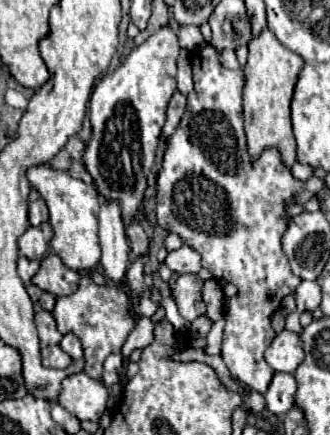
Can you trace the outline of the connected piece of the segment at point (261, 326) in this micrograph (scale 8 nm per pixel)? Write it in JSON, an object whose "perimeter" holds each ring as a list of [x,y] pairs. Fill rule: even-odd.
{"perimeter":[[[213,45],[197,49],[191,55],[191,67],[195,89],[187,95],[187,111],[177,131],[167,141],[163,167],[157,179],[157,221],[171,233],[181,235],[185,245],[201,253],[203,267],[213,273],[225,293],[227,323],[221,357],[233,379],[257,393],[265,393],[273,377],[273,369],[263,357],[265,349],[273,341],[271,313],[277,311],[281,307],[281,299],[301,283],[301,279],[289,269],[289,261],[281,251],[281,235],[287,227],[287,221],[281,217],[285,201],[303,191],[303,181],[295,179],[291,171],[281,165],[277,149],[265,149],[255,163],[249,161],[241,115],[245,85],[243,71],[225,69]]]}

